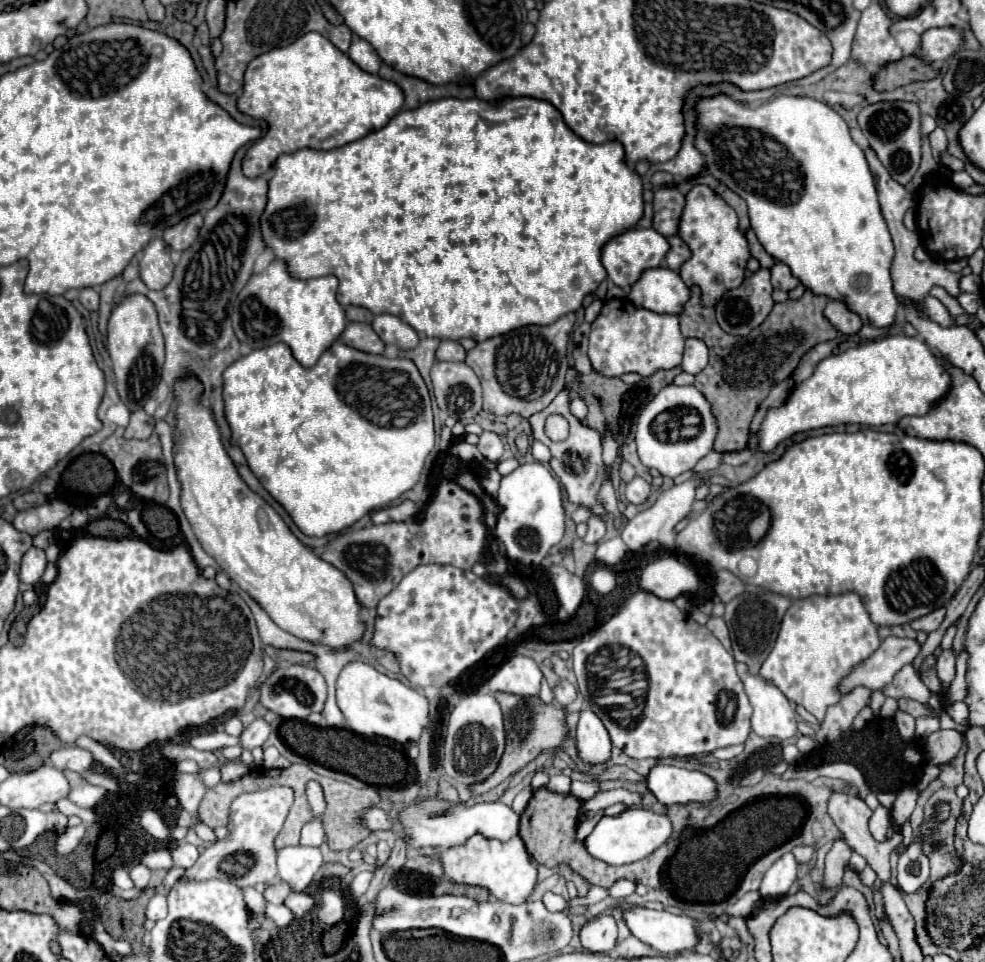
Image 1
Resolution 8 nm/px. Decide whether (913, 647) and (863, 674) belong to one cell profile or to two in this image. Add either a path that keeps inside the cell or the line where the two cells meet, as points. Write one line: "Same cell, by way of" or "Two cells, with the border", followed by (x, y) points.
Same cell, by way of (874, 675)

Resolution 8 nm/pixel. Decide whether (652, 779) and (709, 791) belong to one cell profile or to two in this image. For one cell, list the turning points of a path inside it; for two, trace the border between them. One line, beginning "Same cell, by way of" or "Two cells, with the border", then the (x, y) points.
Same cell, by way of (680, 783)

